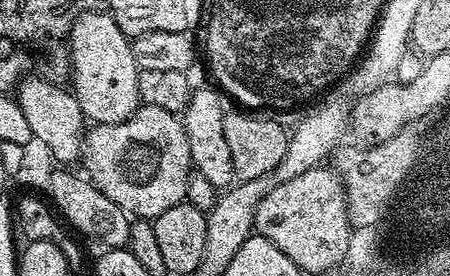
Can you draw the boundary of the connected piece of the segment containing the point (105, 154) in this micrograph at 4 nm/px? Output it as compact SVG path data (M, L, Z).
M139 104L138 110L124 123L108 123L94 125L85 134L81 160L86 160L85 172L95 187L112 203L116 203L127 215L138 219L153 219L164 215L168 207L176 207L186 201L186 192L192 174L190 152L188 151L188 135L182 126L182 118L177 113L164 111L164 107L152 107Z

